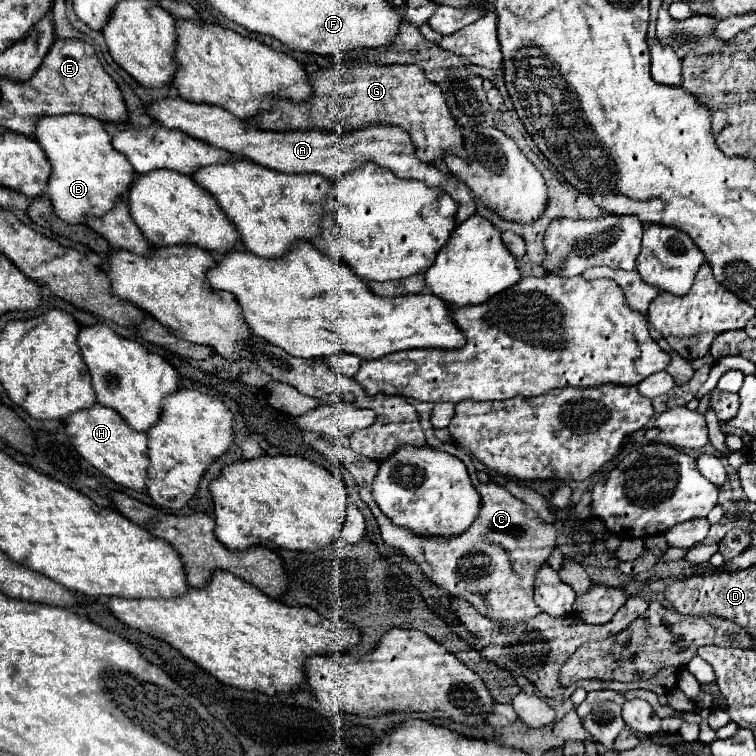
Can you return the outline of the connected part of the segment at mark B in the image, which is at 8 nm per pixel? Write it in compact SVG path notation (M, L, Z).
M41 116L35 122L35 140L51 164L47 196L55 214L69 224L85 222L85 216L103 216L113 208L115 198L123 196L133 182L135 170L125 156L111 146L111 136L93 116Z

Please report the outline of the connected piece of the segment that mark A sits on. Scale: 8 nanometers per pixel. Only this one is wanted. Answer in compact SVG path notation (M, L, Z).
M167 98L147 106L151 118L161 122L167 128L183 130L197 140L203 140L211 146L223 148L237 158L249 158L261 166L273 168L277 172L313 172L321 174L329 180L339 178L345 172L355 170L363 162L375 162L387 170L391 170L397 178L415 178L429 184L429 188L443 190L445 182L453 176L451 172L439 170L435 164L425 164L417 160L413 140L403 128L393 128L391 124L369 124L369 128L357 128L357 132L333 134L333 132L319 132L319 130L285 130L285 132L271 132L259 130L257 126L249 124L247 120L239 120L231 112L211 106L211 104L195 104L183 98Z

